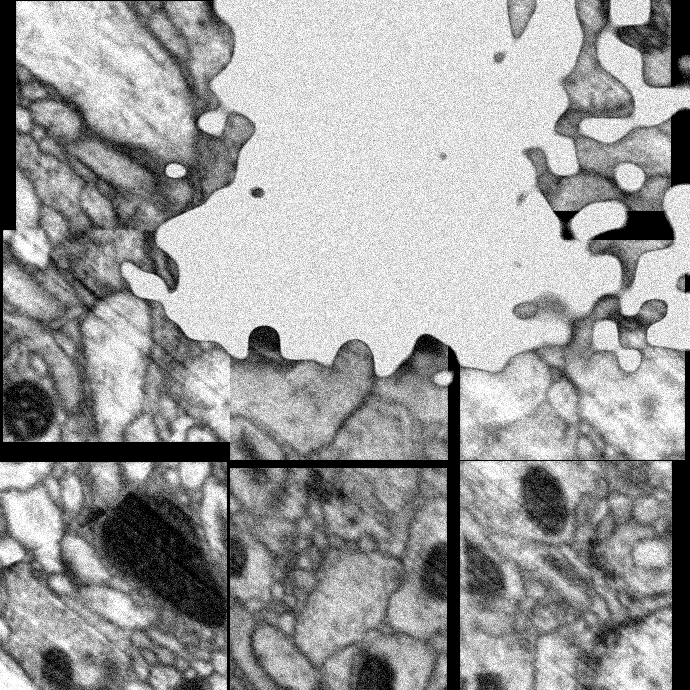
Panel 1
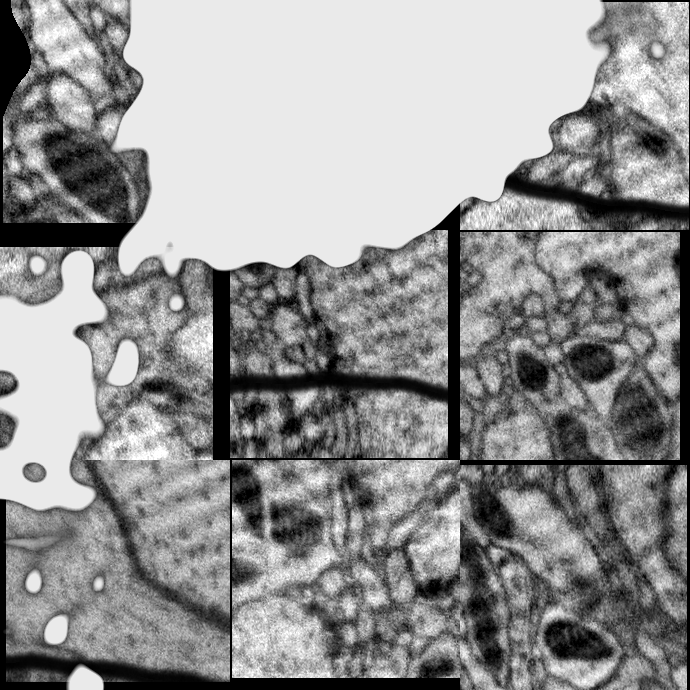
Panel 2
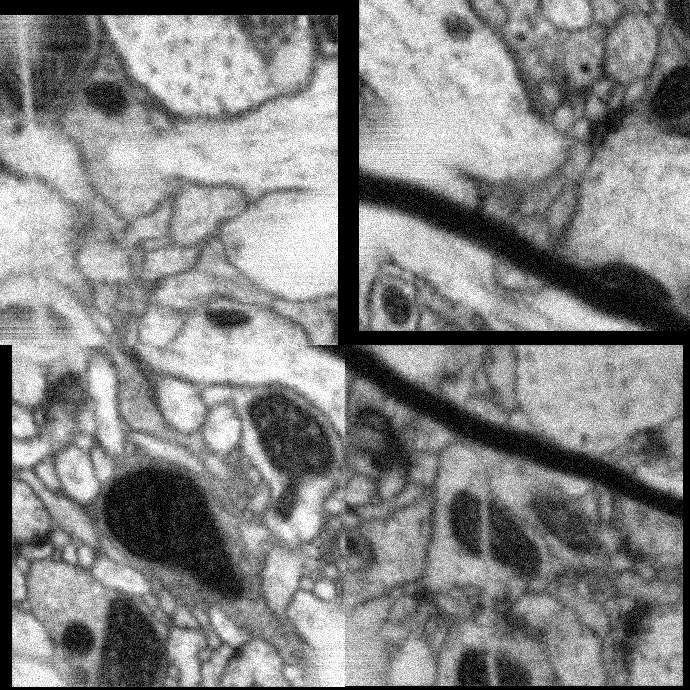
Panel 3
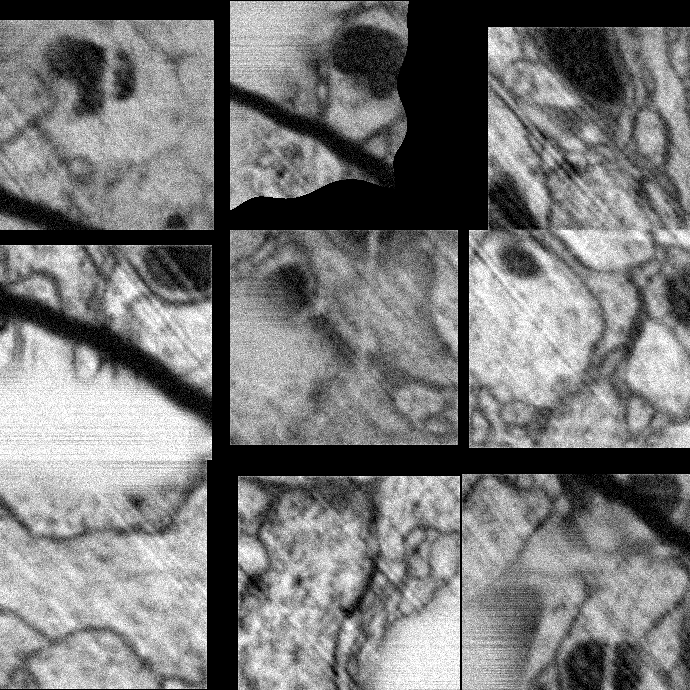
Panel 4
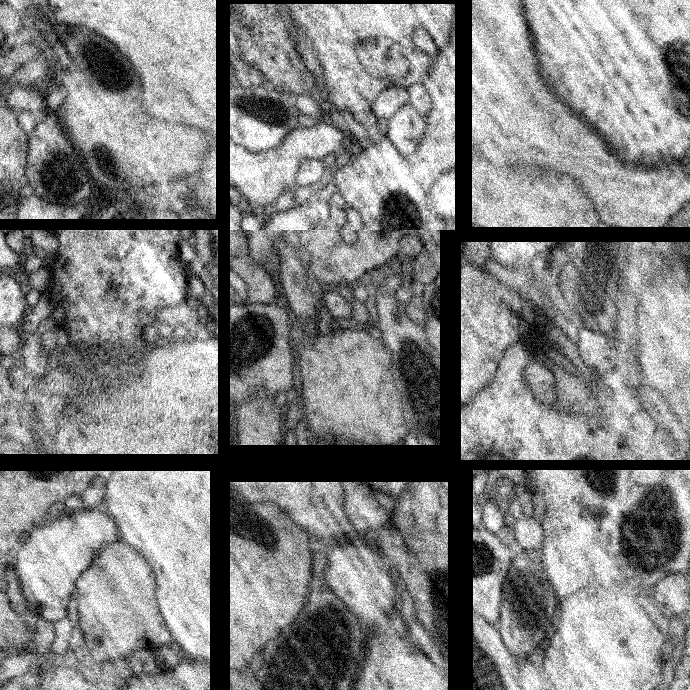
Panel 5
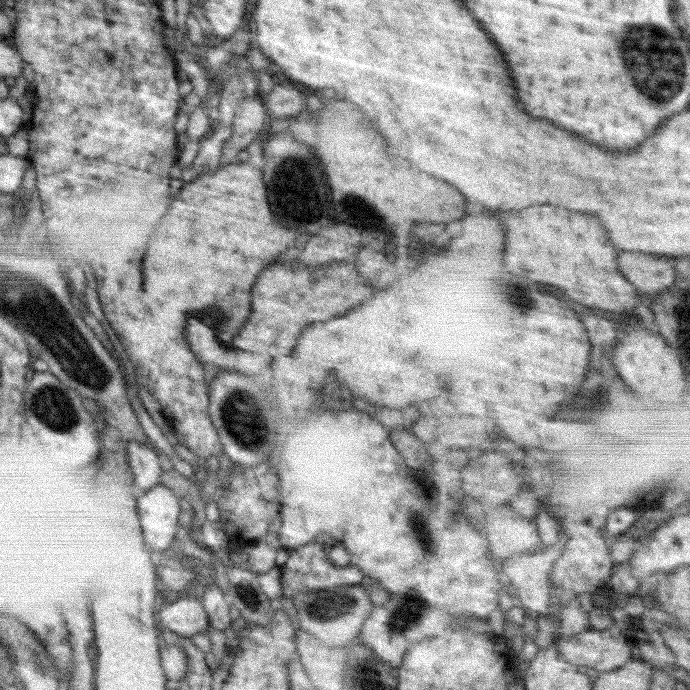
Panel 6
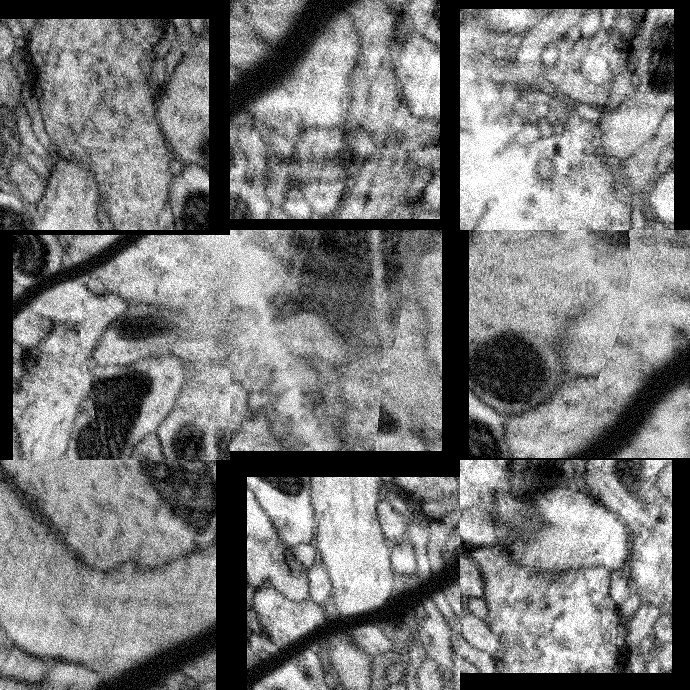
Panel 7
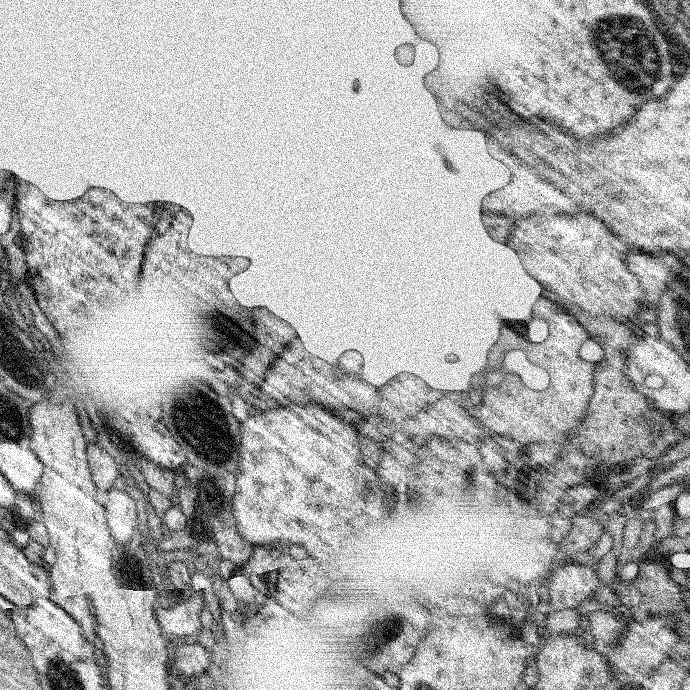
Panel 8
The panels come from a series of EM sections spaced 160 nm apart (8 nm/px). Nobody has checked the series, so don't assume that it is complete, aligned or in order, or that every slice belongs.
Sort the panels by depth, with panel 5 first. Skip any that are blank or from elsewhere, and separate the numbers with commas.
5, 2, 6, 8, 7, 4, 1, 3

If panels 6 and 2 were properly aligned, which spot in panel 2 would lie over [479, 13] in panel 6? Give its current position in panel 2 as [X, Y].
[101, 480]

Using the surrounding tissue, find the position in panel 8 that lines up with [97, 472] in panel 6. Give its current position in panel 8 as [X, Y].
[54, 482]

